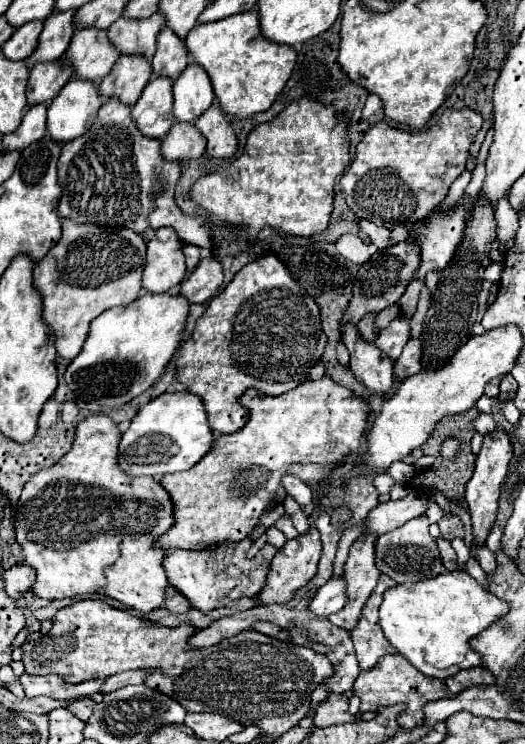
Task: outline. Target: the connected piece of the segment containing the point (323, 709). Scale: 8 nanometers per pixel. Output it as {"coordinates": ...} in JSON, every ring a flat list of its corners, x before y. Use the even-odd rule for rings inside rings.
{"coordinates":[[330,694,324,702,318,704,318,708,312,714,316,728,326,728,332,724,346,724,356,720,352,714,348,714,348,698,344,694]]}

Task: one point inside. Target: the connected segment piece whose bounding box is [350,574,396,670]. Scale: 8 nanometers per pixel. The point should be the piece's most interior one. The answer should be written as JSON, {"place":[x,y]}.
{"place":[370,644]}

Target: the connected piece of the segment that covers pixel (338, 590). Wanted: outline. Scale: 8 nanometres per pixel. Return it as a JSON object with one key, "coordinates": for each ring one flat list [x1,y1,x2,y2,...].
{"coordinates":[[330,578,308,602,308,610,314,616,330,616,346,604,346,588,342,578]]}

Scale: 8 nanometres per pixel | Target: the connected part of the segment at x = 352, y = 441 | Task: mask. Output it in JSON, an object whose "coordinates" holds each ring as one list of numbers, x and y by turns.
{"coordinates":[[330,378,304,382,302,386,280,396,266,396,258,394,256,390,248,390,238,402,242,408,248,410,248,422,244,424,244,428,230,436,216,438,210,452,202,458,202,462,198,462,198,466,162,476,160,484,170,494,170,502,174,506,174,526,156,540,154,548,214,550,222,544,234,546,236,542,244,540,260,522,264,510,272,502,284,500,286,494,280,486,282,474,290,472,302,478,302,482,306,484,326,478,334,470,334,466,344,460,346,454,358,450,368,418,366,402]]}

